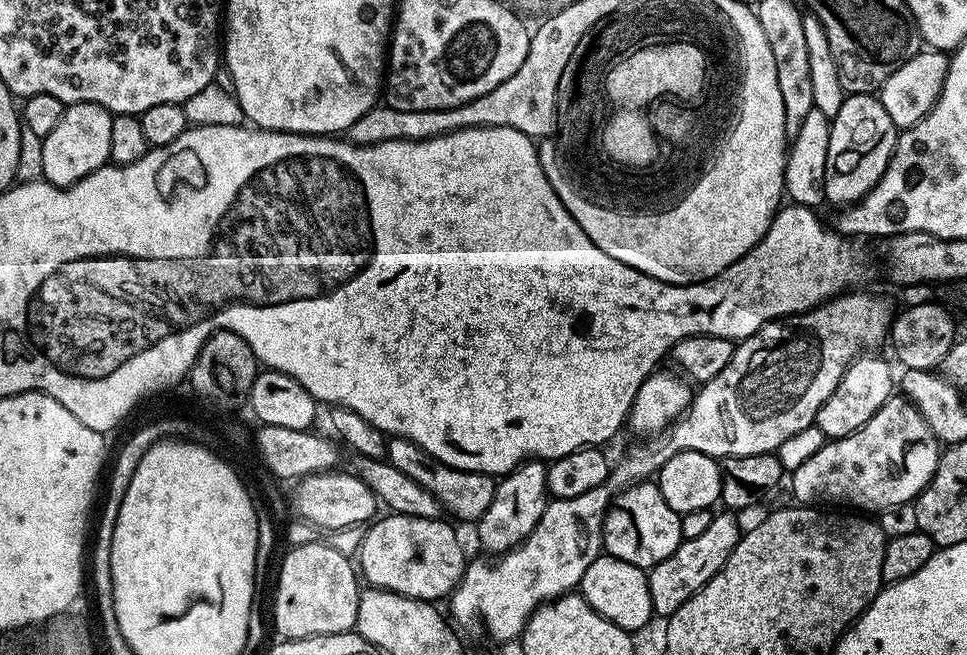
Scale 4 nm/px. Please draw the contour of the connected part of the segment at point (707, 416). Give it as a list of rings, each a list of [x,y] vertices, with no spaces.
[[[849,290],[808,312],[772,320],[762,325],[753,336],[739,341],[722,374],[714,374],[714,378],[699,385],[686,415],[676,421],[674,432],[684,436],[683,450],[717,458],[775,453],[787,440],[794,438],[794,434],[813,427],[818,410],[826,398],[834,394],[852,361],[869,350],[879,349],[876,347],[889,339],[894,308],[882,297],[860,291],[864,290]]]

